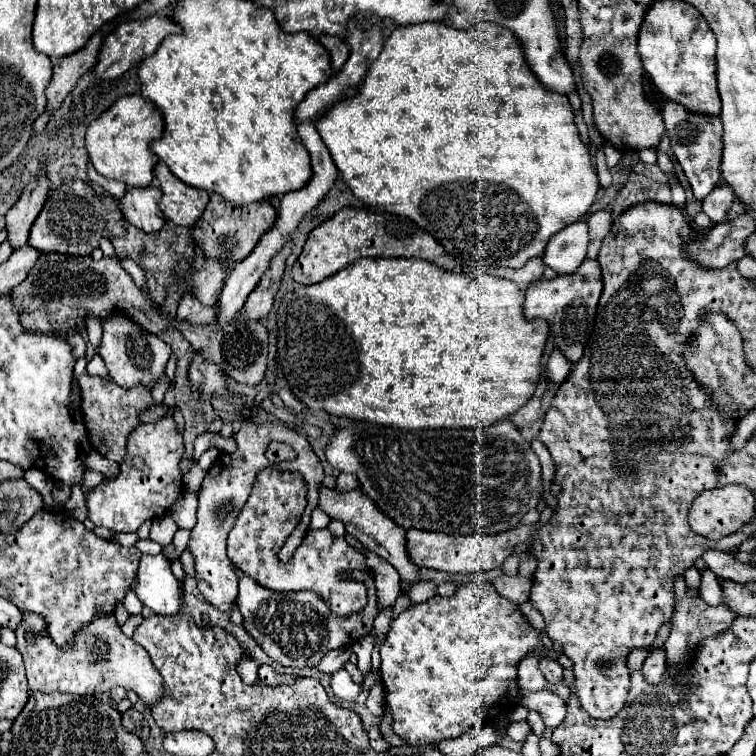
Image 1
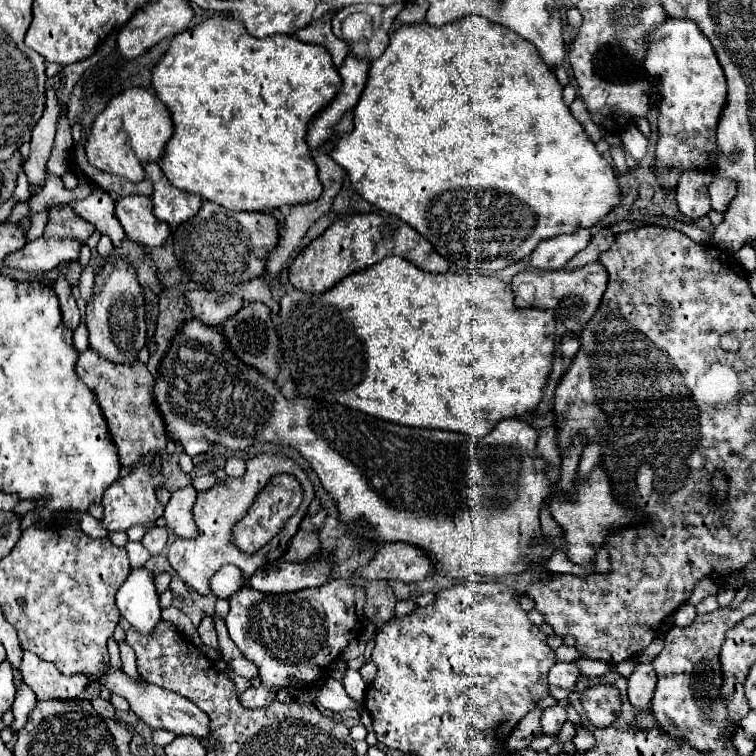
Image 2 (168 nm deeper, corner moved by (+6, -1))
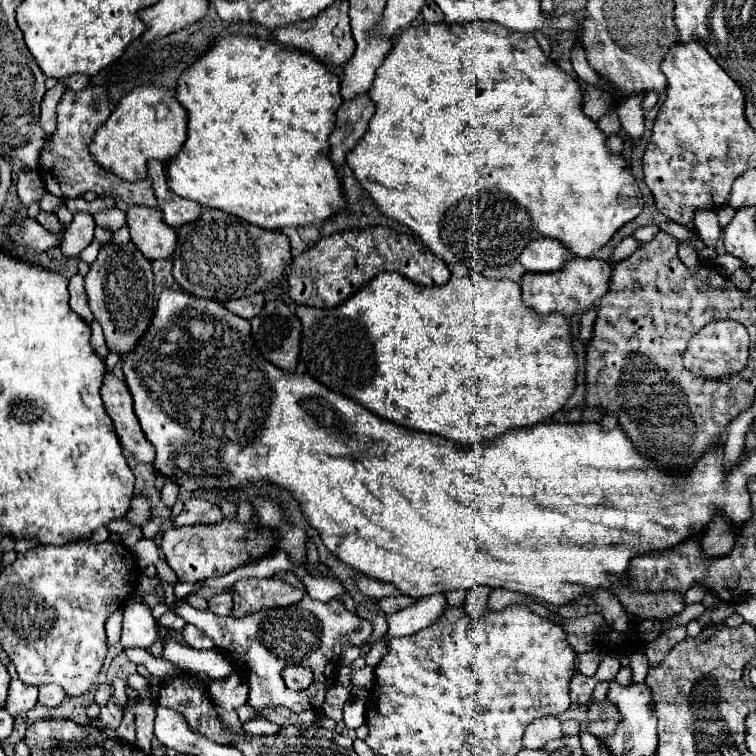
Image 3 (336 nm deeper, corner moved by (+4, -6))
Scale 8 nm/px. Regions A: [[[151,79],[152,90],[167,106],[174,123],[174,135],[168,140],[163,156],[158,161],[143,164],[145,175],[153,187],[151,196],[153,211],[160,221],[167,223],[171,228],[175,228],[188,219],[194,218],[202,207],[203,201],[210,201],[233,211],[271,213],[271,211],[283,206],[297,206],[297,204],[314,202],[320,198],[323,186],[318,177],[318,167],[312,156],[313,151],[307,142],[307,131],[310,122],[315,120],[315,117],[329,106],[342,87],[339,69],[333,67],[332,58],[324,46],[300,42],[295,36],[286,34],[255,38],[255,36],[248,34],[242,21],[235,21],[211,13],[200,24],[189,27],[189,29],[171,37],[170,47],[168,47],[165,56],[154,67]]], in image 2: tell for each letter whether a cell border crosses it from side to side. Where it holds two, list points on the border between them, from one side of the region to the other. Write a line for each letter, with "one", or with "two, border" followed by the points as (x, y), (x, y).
A: two, border (157, 161), (156, 163), (172, 185), (197, 194), (202, 201)

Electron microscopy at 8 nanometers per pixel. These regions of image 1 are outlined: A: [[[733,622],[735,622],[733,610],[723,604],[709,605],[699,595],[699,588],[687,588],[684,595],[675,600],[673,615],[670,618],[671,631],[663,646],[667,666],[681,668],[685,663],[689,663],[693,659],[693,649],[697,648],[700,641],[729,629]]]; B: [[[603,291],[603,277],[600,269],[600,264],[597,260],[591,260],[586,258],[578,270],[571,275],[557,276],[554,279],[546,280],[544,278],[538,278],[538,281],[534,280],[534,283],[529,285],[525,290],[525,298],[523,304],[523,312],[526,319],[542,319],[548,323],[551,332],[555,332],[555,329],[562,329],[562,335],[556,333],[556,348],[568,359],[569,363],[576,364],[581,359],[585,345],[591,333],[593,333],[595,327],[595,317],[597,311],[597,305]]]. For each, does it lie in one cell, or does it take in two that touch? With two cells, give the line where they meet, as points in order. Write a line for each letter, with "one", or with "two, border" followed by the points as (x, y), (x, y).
A: one
B: one

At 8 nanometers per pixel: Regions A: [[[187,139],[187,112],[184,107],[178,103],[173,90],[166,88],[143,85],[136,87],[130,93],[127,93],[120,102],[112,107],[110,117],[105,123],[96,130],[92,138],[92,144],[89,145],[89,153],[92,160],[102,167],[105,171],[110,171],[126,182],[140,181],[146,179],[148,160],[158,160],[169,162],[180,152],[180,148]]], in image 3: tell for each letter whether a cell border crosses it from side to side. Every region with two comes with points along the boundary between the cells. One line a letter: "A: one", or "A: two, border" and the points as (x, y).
A: one

